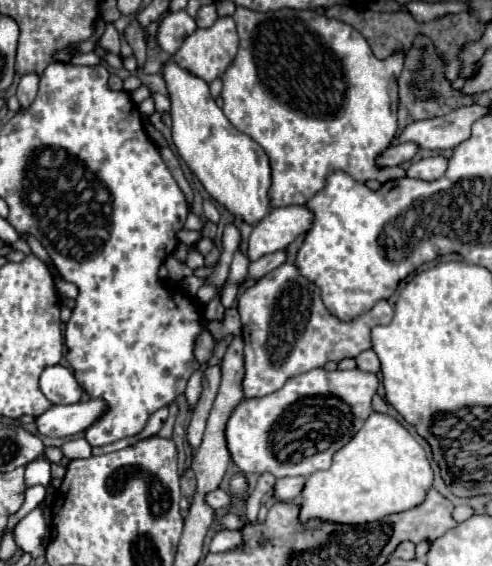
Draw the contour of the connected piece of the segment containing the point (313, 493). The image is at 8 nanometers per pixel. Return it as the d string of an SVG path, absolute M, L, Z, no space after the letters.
M373 412L365 426L345 444L335 456L333 464L327 470L319 470L311 474L303 488L303 506L301 506L301 520L319 518L325 522L339 522L339 524L365 524L381 520L383 516L405 512L419 506L429 488L433 486L433 468L429 464L425 448L411 436L411 432L401 426L393 416Z

